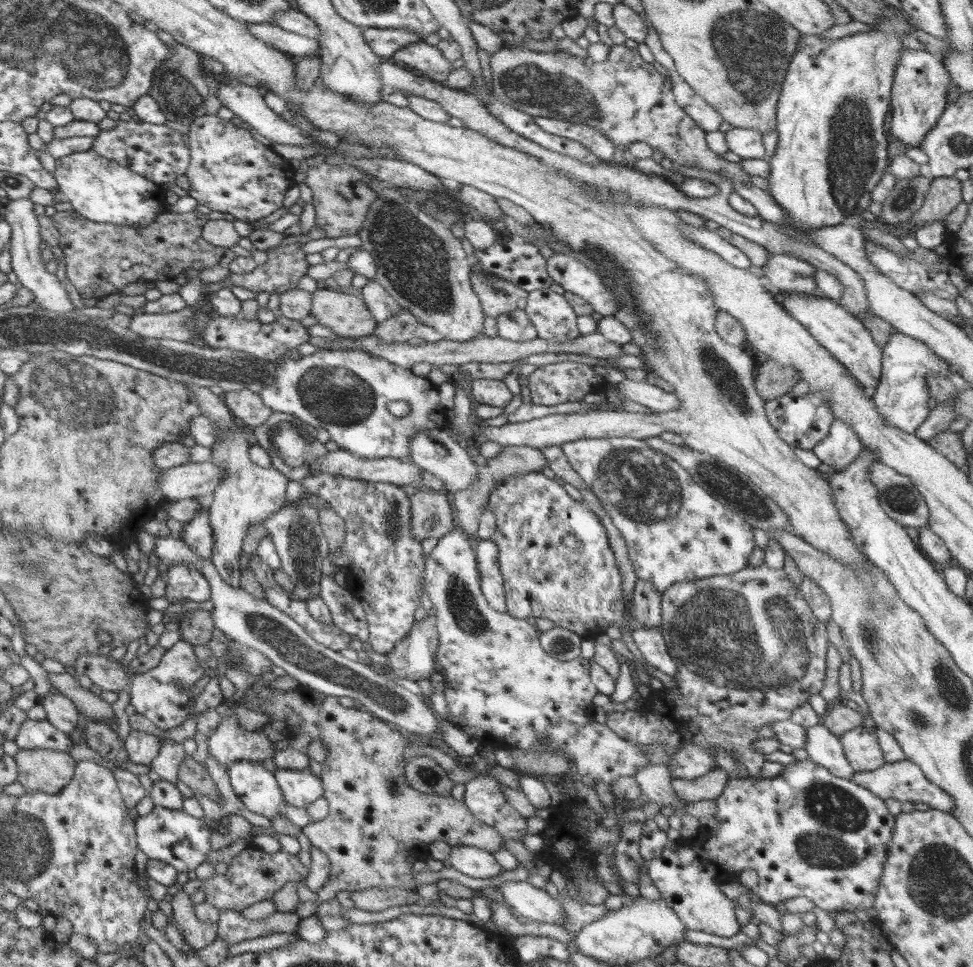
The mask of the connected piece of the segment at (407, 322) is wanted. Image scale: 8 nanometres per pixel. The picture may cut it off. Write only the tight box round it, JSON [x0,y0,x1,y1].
[371,309,444,344]

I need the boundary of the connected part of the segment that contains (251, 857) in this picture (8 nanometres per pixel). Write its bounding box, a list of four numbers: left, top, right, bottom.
[182,845,309,912]

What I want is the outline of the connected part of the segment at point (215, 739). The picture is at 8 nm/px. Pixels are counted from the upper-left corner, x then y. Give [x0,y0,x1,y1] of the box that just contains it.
[208,718,276,768]

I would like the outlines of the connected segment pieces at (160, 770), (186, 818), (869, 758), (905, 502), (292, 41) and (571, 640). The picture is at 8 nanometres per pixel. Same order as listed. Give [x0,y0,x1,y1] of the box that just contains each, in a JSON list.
[[149,739,186,788],[135,806,213,873],[839,726,885,772],[868,461,930,529],[244,22,321,57],[539,627,582,661]]

